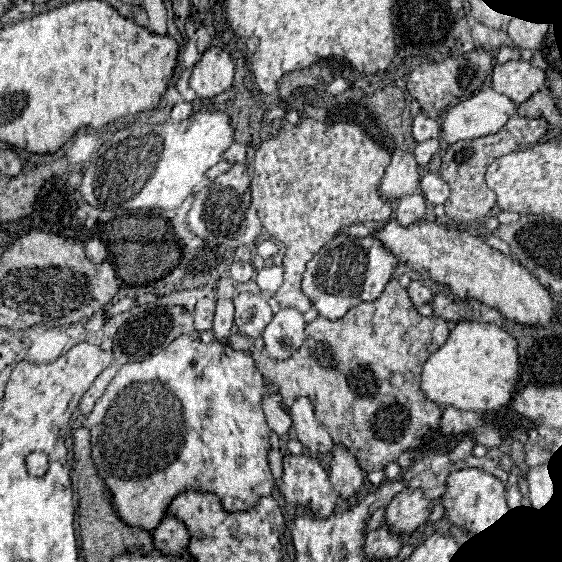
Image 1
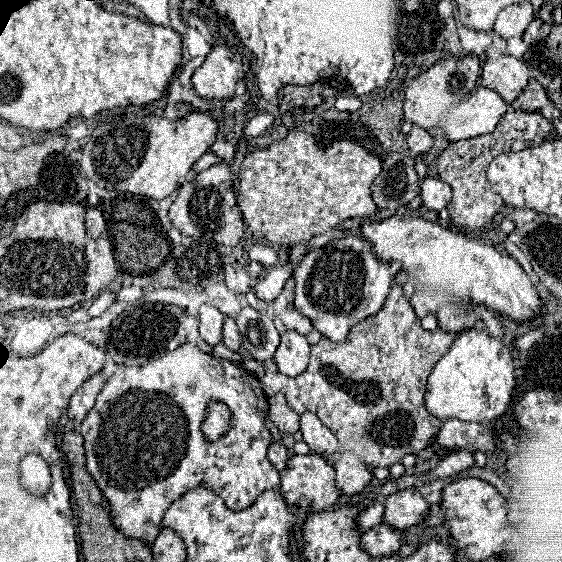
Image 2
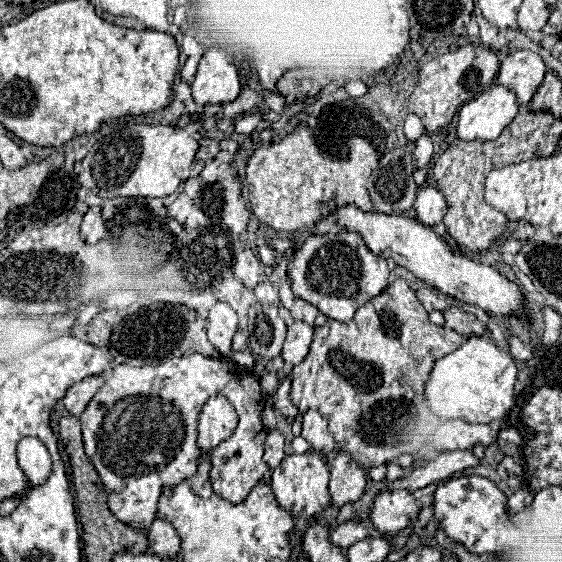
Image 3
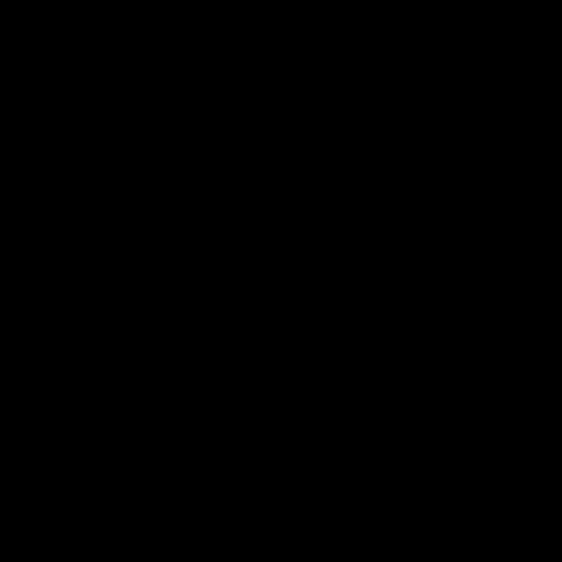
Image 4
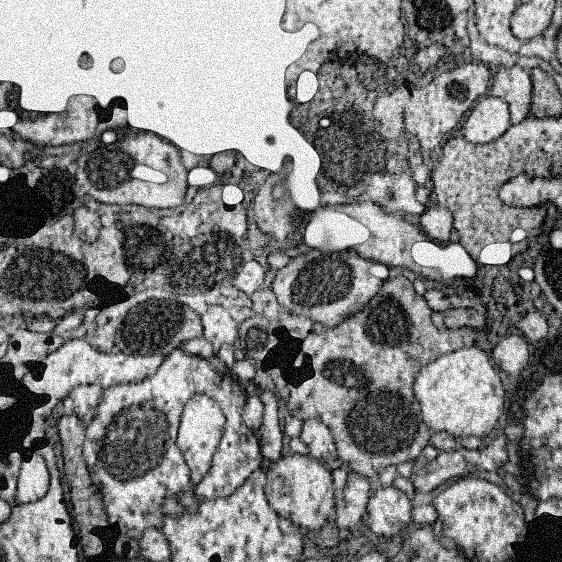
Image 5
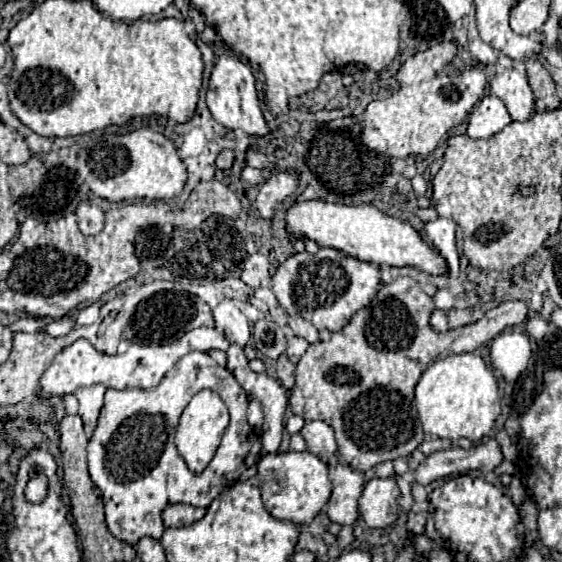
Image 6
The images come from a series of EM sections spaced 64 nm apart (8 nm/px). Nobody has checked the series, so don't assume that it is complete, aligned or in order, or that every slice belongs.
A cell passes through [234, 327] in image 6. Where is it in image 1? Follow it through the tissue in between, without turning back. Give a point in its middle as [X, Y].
[204, 314]

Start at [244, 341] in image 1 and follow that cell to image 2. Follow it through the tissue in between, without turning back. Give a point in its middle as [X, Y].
[253, 367]

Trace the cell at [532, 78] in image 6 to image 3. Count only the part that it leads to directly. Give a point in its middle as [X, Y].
[551, 96]

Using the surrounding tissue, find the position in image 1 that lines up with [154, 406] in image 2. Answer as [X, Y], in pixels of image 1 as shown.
[152, 398]

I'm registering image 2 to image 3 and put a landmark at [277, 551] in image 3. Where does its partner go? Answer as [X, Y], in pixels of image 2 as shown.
[285, 549]

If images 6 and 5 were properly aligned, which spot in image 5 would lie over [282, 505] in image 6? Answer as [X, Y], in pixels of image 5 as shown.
[289, 511]

